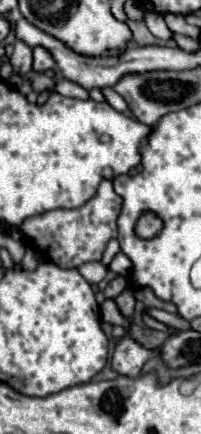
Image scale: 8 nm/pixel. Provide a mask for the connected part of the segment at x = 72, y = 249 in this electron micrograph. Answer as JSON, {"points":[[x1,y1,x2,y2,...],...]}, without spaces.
{"points":[[102,180,98,194,84,206,74,210,52,210,22,222,22,230,30,244,60,268,78,268,84,262,100,260,110,238,116,238,116,218,122,198,114,192,110,180]]}

